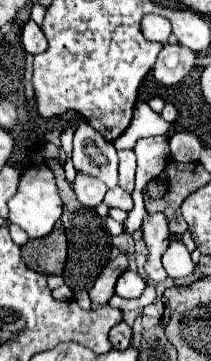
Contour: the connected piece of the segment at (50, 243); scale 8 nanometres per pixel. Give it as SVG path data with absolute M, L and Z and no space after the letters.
M58 223L54 231L42 239L30 239L22 245L22 259L28 269L42 275L60 275L66 263L66 235Z

